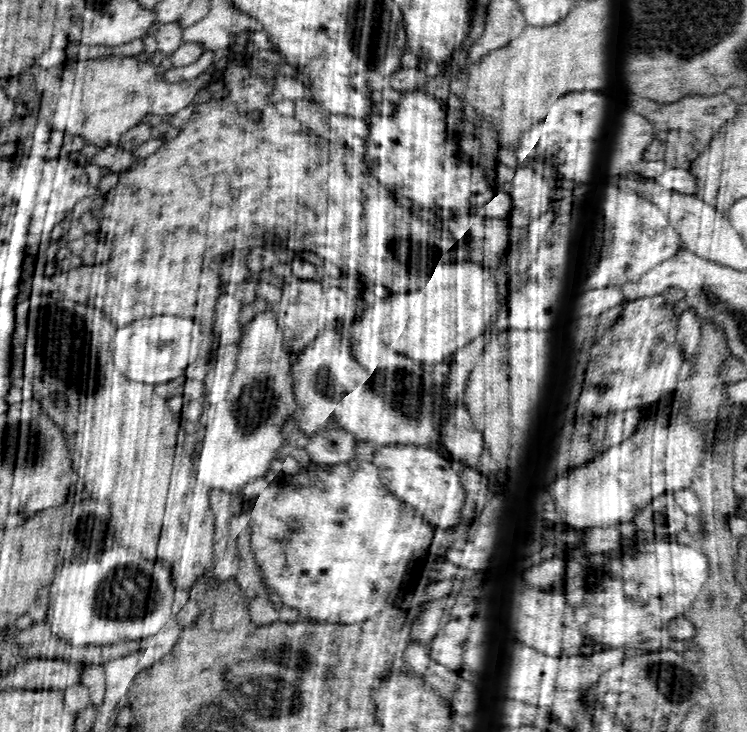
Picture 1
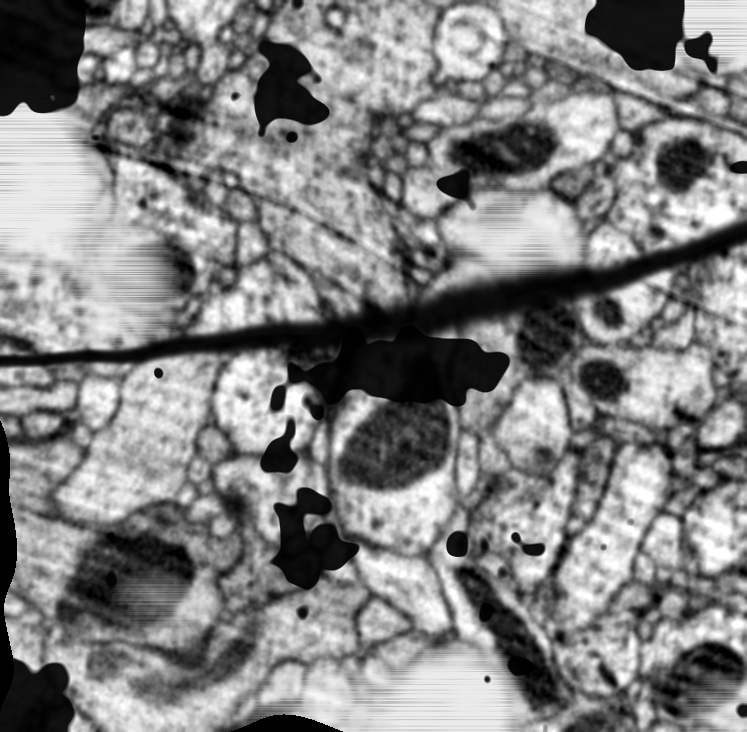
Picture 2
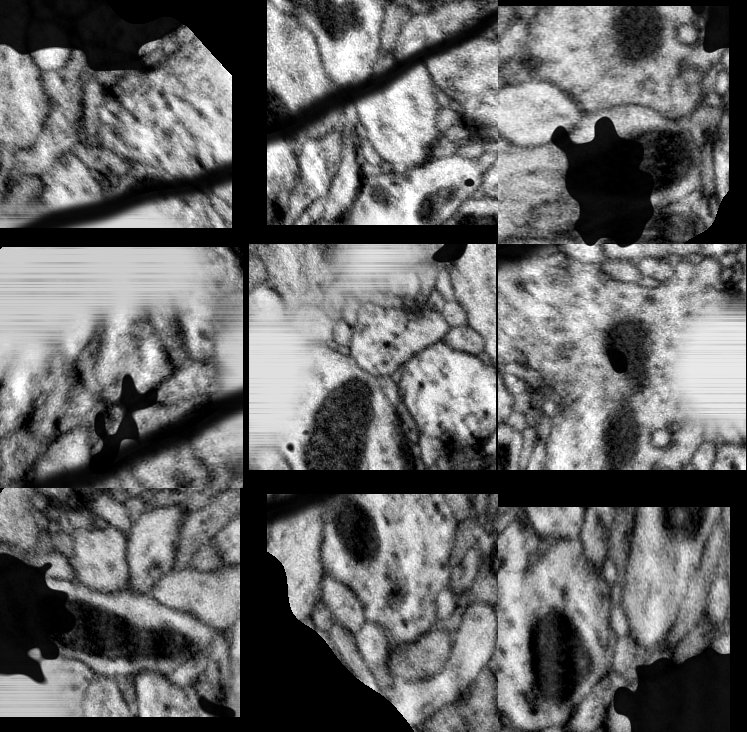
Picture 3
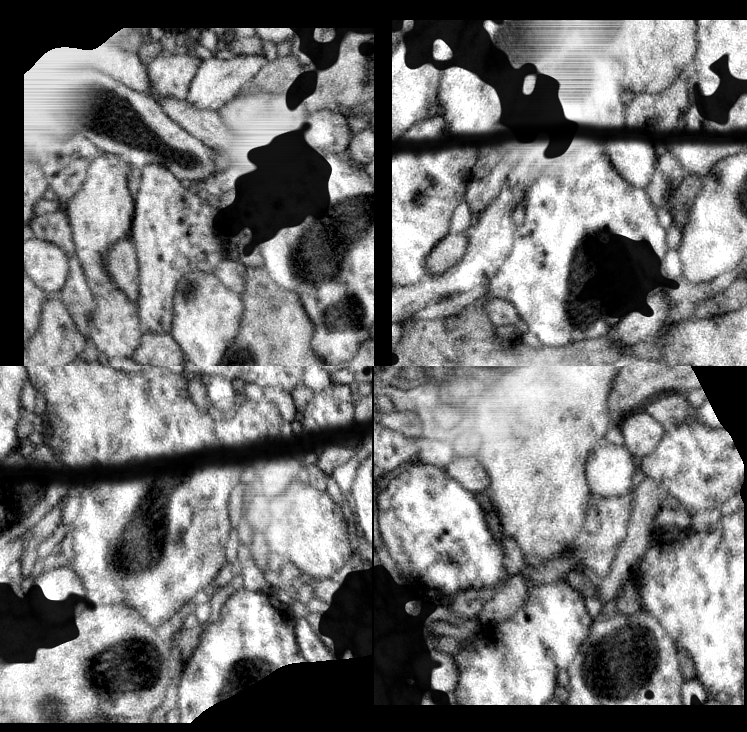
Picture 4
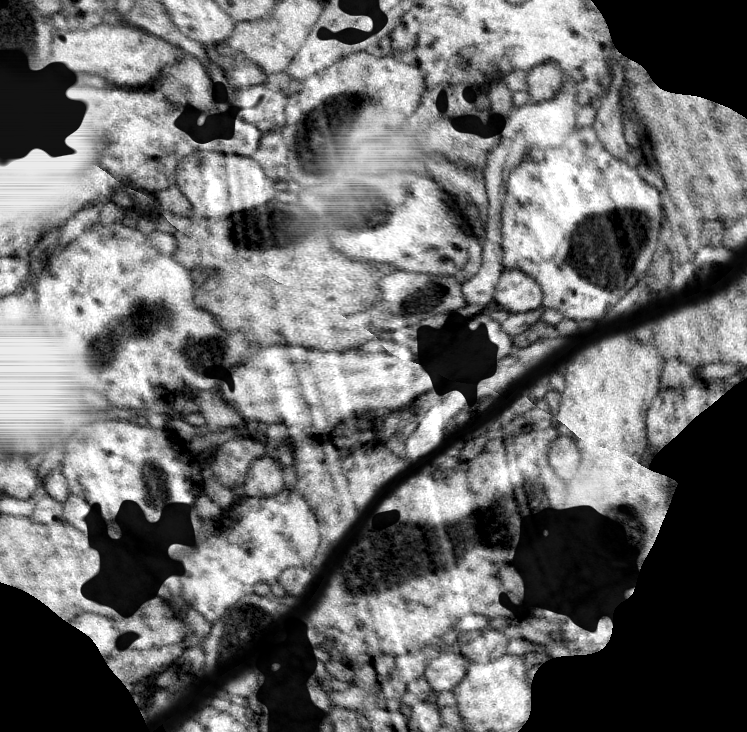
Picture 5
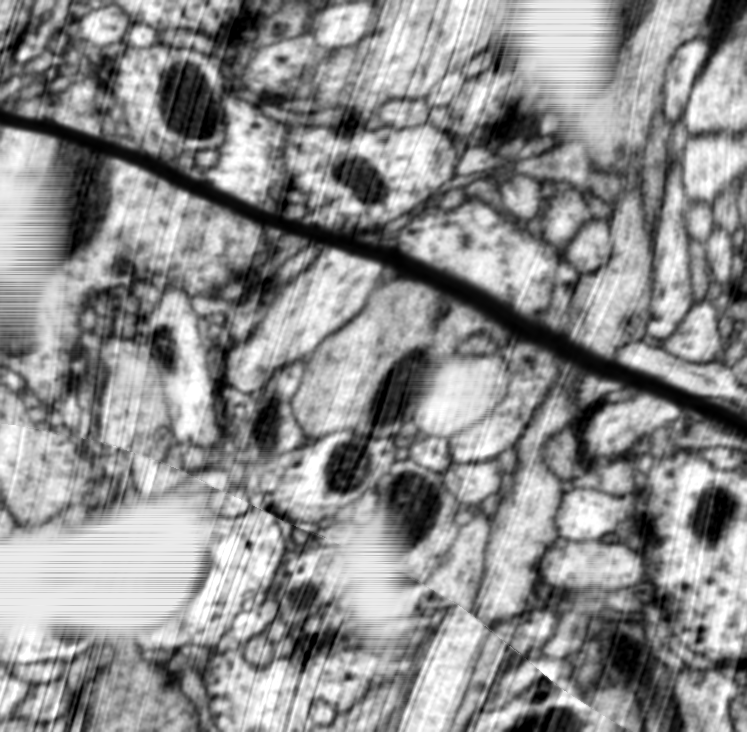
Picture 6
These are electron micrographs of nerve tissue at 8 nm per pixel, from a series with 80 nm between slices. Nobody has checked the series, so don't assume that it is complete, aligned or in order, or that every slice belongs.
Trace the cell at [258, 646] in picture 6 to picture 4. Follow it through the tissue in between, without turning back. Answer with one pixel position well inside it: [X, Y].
[448, 252]

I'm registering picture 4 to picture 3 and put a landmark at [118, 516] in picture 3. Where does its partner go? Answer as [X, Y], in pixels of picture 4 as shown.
[197, 55]

